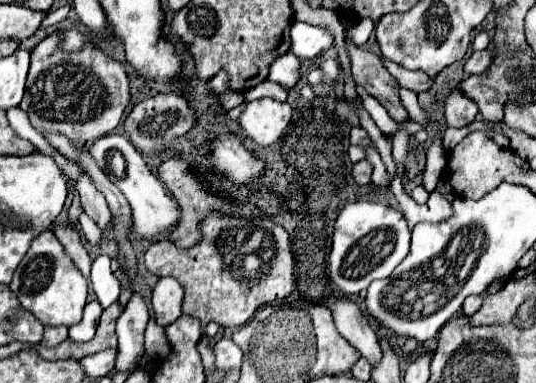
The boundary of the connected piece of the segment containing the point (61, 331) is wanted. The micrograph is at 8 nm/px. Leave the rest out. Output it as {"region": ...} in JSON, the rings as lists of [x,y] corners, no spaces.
{"region":[[[47,326],[47,328],[45,328],[45,334],[43,334],[43,340],[41,340],[41,346],[55,348],[55,346],[61,344],[63,340],[67,340],[67,328],[65,328],[65,326],[57,326],[57,328]]]}

